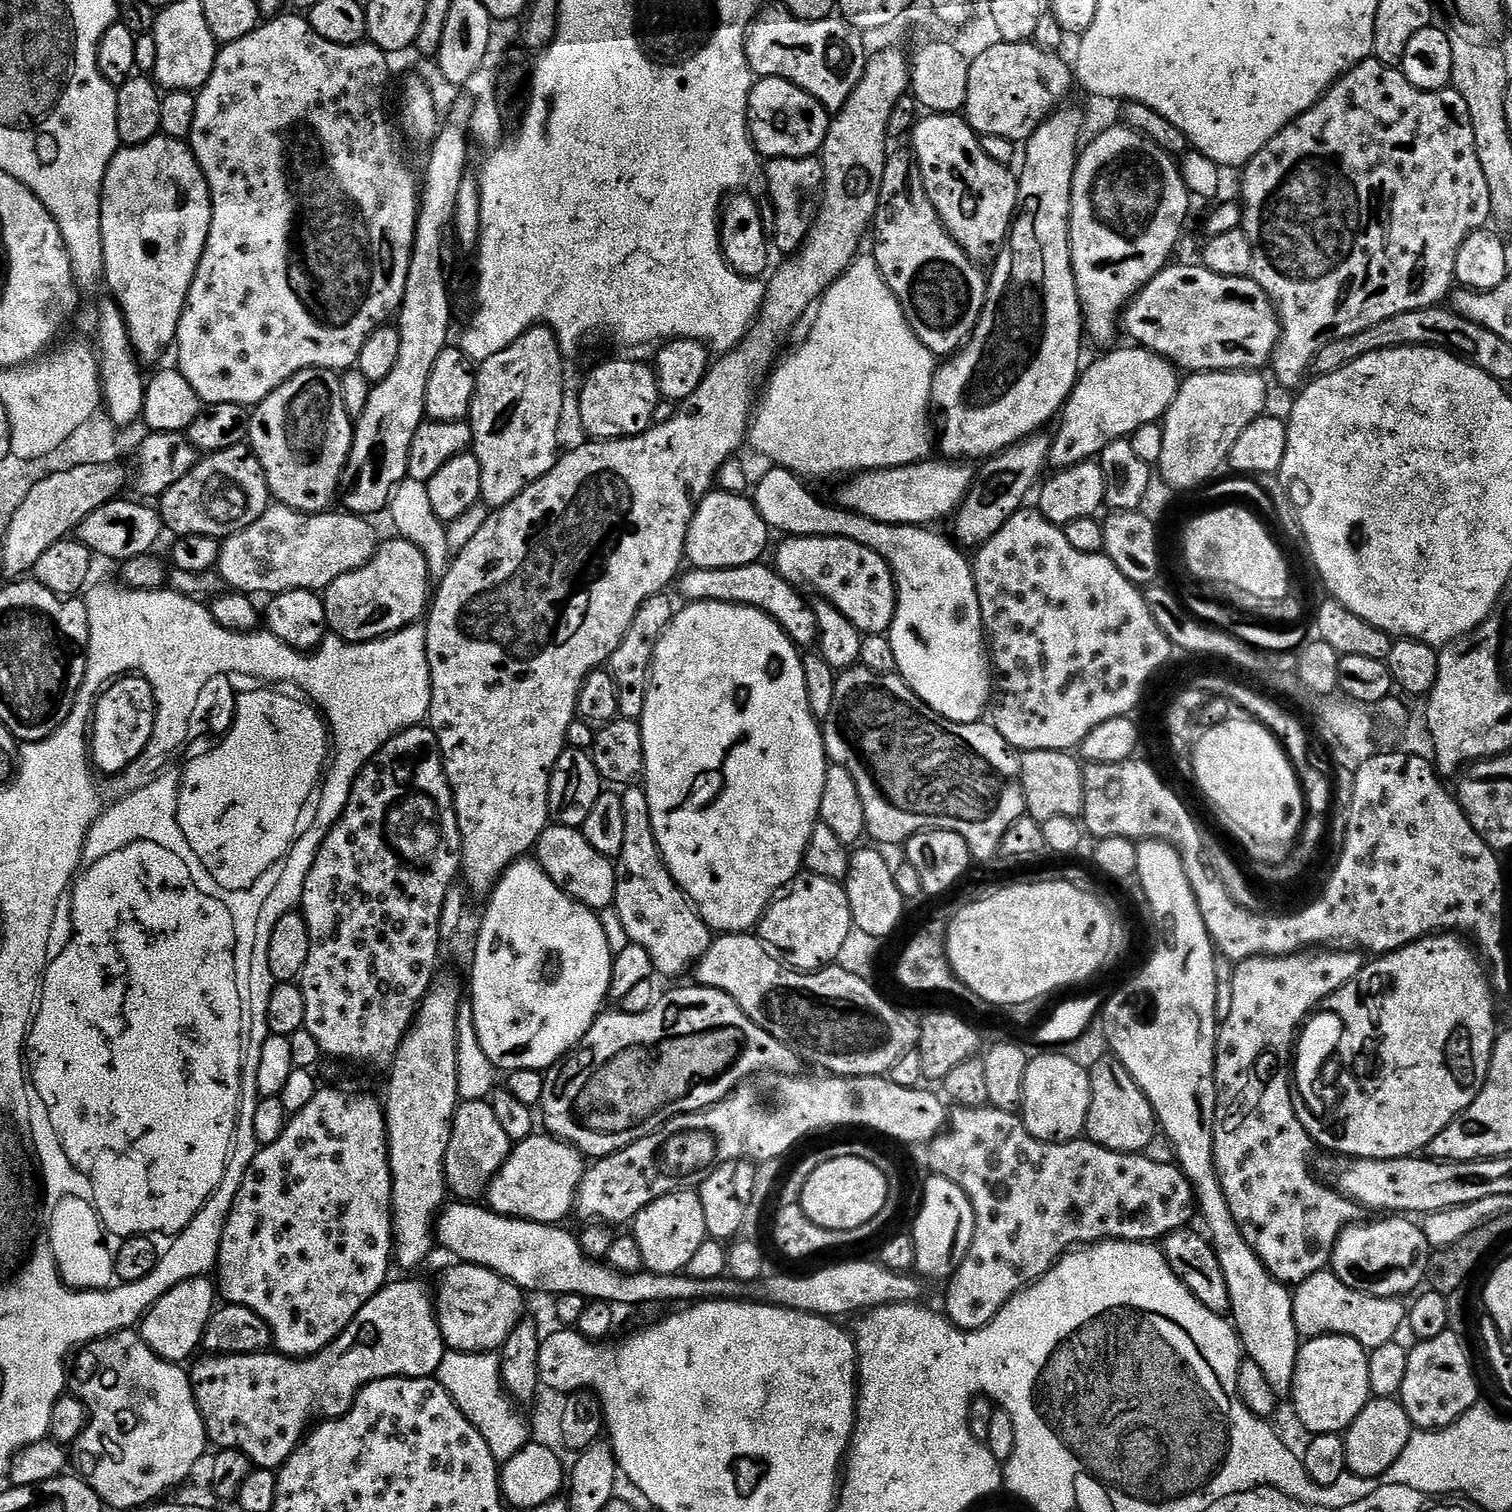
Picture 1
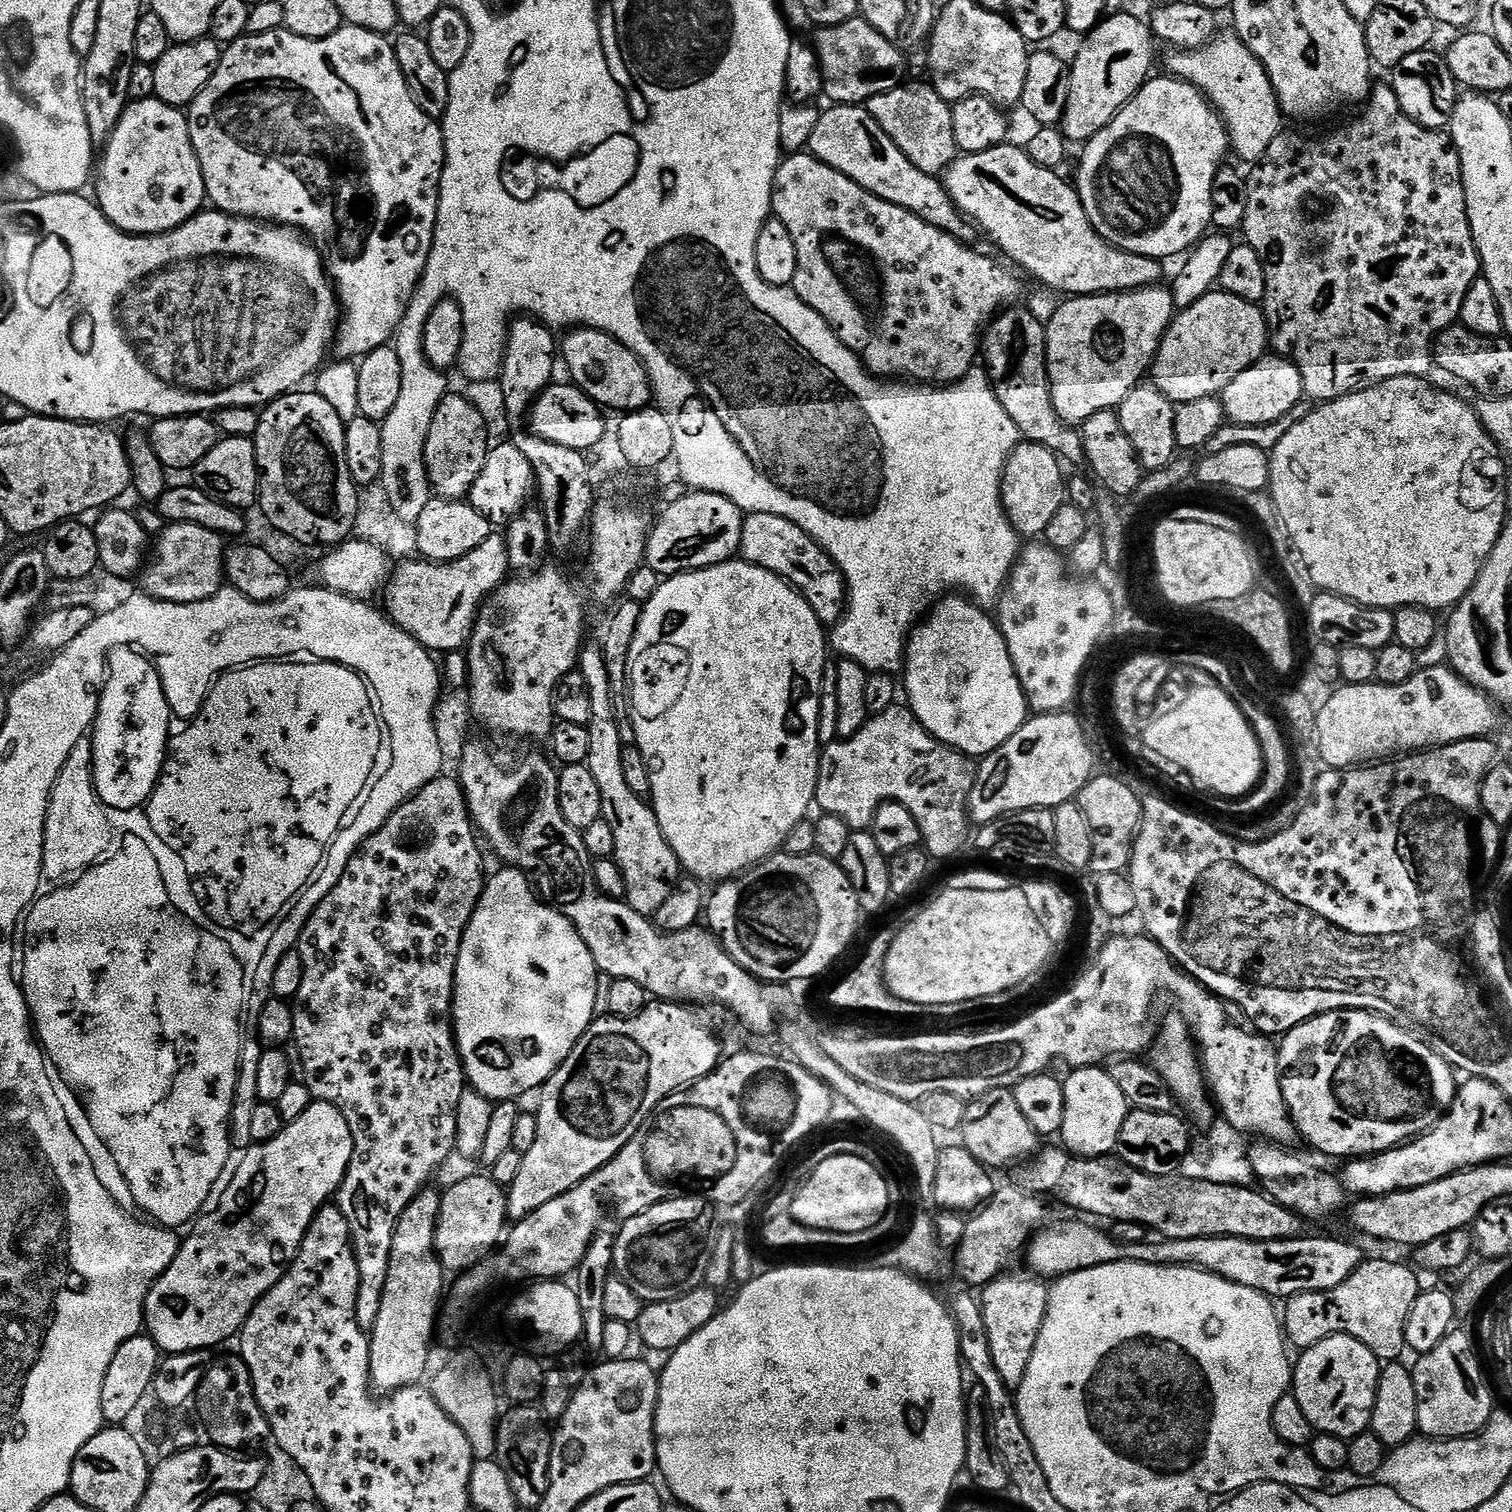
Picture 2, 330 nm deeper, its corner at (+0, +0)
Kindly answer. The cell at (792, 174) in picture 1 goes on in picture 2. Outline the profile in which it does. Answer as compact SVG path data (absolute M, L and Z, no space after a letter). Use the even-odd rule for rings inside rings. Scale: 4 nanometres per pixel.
M807 151L797 152L781 159L780 168L776 171L776 181L772 187L772 212L775 219L780 220L782 226L786 226L786 230L790 230L790 238L794 238L794 246L798 250L798 270L794 274L791 287L798 294L798 298L806 302L806 306L810 306L831 326L836 337L859 358L869 373L877 378L896 376L892 378L903 378L905 381L919 382L924 386L955 384L977 363L985 328L996 319L1001 310L1019 301L1016 299L1020 296L1020 284L1002 265L995 264L990 257L983 256L980 252L975 252L967 243L938 230L938 226L930 226L925 220L918 218L918 214L910 214L910 210L902 210L902 206L894 206L870 194L865 188L858 186L858 182L826 166L818 157Z

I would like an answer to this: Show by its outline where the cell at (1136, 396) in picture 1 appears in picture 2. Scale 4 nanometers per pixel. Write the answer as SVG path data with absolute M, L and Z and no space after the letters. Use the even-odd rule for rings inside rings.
M1211 290L1189 308L1177 311L1162 338L1156 358L1150 369L1150 383L1174 405L1198 402L1198 398L1216 398L1250 366L1265 359L1269 351L1268 327L1264 321L1264 309L1229 292Z

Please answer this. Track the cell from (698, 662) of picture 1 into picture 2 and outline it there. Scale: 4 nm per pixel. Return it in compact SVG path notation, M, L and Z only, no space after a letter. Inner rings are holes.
M733 558L727 560L724 564L715 564L709 568L699 568L697 572L679 572L676 576L667 577L660 583L656 593L642 607L644 613L638 622L638 634L634 634L634 646L630 646L630 715L634 726L634 734L636 735L635 747L642 750L642 758L646 758L646 766L650 770L650 790L652 791L650 803L652 809L656 812L658 826L662 826L662 834L666 838L666 842L670 842L674 854L680 860L681 869L689 877L701 882L731 880L733 876L738 876L741 872L748 871L749 868L755 868L761 860L767 860L769 856L779 853L783 849L786 834L790 834L790 830L794 830L794 826L798 826L798 822L802 822L809 815L808 807L810 809L813 807L822 751L820 735L818 734L820 697L817 694L822 690L824 670L830 664L830 660L828 660L828 656L830 657L830 640L826 635L825 625L820 623L818 614L814 614L814 610L810 610L810 602L806 602L806 598L799 590L787 584L778 574L774 574L762 566L748 564L742 558Z

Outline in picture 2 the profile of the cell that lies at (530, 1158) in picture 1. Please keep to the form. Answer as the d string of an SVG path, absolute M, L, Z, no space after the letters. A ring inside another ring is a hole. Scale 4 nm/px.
M491 1175L468 1176L465 1180L450 1185L448 1193L445 1191L440 1197L440 1213L436 1223L436 1257L439 1258L440 1265L452 1274L467 1272L501 1243L508 1223L508 1193L498 1182L492 1180Z

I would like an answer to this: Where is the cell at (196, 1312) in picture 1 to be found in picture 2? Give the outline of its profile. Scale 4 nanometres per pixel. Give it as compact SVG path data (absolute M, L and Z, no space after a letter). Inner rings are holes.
M317 1100L309 1106L298 1118L287 1121L284 1129L278 1134L278 1138L270 1138L270 1142L265 1144L253 1143L252 1149L245 1154L240 1160L240 1165L231 1173L230 1179L223 1185L222 1191L219 1193L220 1205L213 1212L205 1211L191 1225L190 1231L183 1237L178 1254L170 1262L170 1266L166 1271L156 1279L156 1284L148 1291L148 1297L144 1303L144 1322L146 1325L147 1335L152 1337L155 1344L160 1347L161 1353L171 1354L173 1352L188 1353L205 1351L212 1349L228 1338L232 1339L244 1327L249 1314L253 1307L259 1302L269 1290L276 1285L286 1274L286 1270L294 1262L294 1258L298 1254L298 1250L304 1241L304 1235L308 1232L308 1227L312 1225L312 1219L320 1213L321 1208L325 1207L335 1197L340 1190L340 1184L344 1181L344 1175L348 1169L348 1163L352 1157L354 1150L354 1142L350 1134L350 1126L346 1126L346 1118L342 1118L342 1114L332 1104L327 1104L321 1100Z

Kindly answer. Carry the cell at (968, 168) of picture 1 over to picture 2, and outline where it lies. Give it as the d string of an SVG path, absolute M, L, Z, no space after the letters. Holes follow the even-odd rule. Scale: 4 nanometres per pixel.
M905 82L900 87L890 90L886 94L878 94L867 102L867 110L890 134L894 146L931 176L940 176L947 172L948 167L958 155L954 142L954 118L952 117L952 104L940 97L936 89L928 82Z

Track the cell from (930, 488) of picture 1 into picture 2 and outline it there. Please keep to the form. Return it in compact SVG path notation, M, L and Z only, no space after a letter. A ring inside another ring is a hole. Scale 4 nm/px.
M1027 442L1018 445L1008 459L1008 465L1004 467L1000 497L1008 520L1021 537L1043 537L1046 526L1050 526L1054 514L1058 514L1060 507L1065 504L1066 473L1064 474L1060 466L1062 467L1061 458L1050 450L1046 450L1046 446Z

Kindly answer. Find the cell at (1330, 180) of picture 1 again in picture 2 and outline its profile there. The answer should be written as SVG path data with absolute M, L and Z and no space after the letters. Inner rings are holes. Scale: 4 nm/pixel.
M1377 83L1372 95L1359 109L1360 116L1353 118L1349 124L1311 140L1308 136L1299 136L1296 132L1281 131L1270 142L1266 154L1247 173L1248 193L1246 194L1246 218L1242 225L1243 239L1262 258L1266 276L1266 290L1262 307L1264 321L1268 327L1268 342L1271 351L1277 357L1290 360L1302 374L1304 395L1312 402L1337 400L1362 388L1371 388L1390 378L1403 376L1431 377L1434 372L1434 345L1437 336L1453 327L1459 321L1462 302L1470 286L1481 275L1480 255L1474 246L1470 230L1470 218L1466 210L1464 179L1460 169L1460 155L1455 142L1447 131L1435 128L1423 128L1414 122L1402 110L1394 94L1391 83Z

